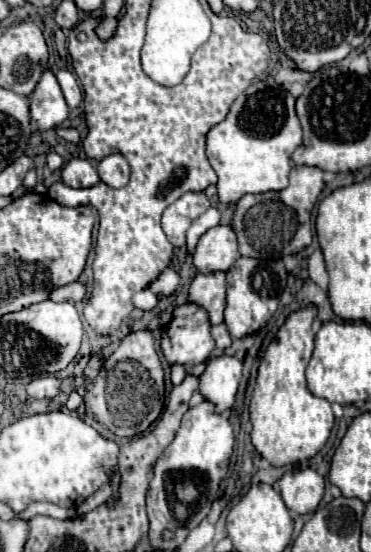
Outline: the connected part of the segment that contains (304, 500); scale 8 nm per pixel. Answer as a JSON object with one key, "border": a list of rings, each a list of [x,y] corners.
{"border":[[[312,468],[288,470],[278,480],[278,488],[290,512],[308,514],[318,508],[324,496],[324,478]]]}

